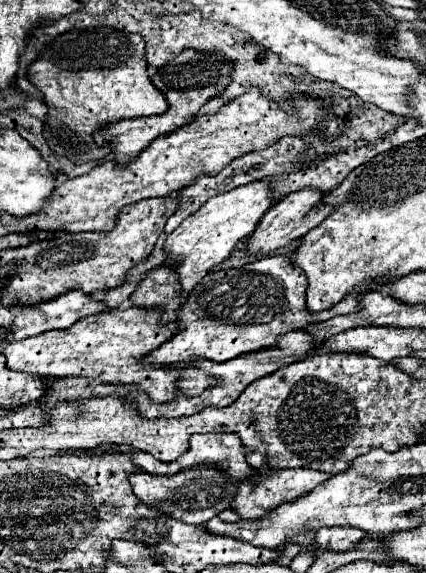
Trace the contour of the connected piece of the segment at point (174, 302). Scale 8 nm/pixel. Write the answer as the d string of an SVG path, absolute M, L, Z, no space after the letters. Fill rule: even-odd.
M169 265L153 269L131 295L131 301L137 307L165 307L161 323L175 321L185 299L187 297L181 297L181 285L177 285L177 273L173 273Z

